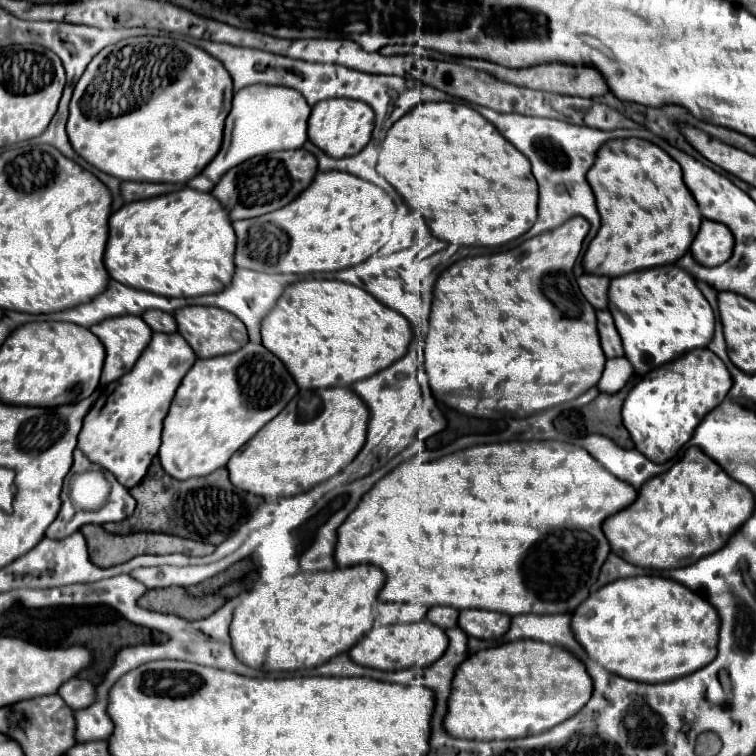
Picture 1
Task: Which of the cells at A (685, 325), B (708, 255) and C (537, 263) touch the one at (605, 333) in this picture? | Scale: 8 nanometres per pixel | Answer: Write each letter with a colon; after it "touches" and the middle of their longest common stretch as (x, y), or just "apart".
A: touches (617, 331)
B: apart
C: touches (599, 336)

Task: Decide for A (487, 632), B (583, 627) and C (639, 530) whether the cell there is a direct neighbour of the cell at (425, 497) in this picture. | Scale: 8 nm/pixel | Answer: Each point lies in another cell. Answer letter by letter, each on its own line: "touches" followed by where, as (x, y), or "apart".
A: touches (488, 610)
B: touches (581, 602)
C: touches (613, 514)

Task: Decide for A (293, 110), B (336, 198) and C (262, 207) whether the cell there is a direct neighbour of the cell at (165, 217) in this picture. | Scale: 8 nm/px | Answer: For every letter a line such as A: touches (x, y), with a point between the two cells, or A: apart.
A: touches (196, 189)
B: touches (235, 236)
C: touches (221, 205)

